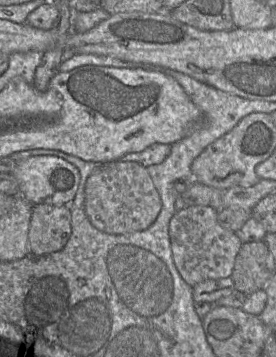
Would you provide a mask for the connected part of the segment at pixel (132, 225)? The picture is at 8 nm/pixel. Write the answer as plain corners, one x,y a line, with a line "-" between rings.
137,162
99,164
85,185
85,211
92,225
108,234
127,234
149,228
161,211
160,195
147,168

